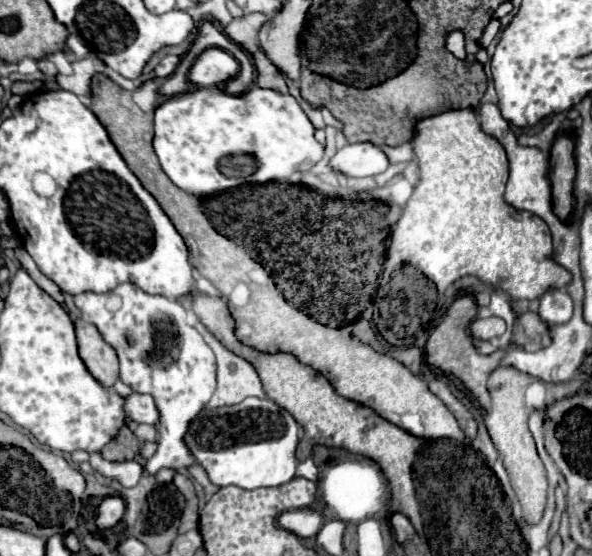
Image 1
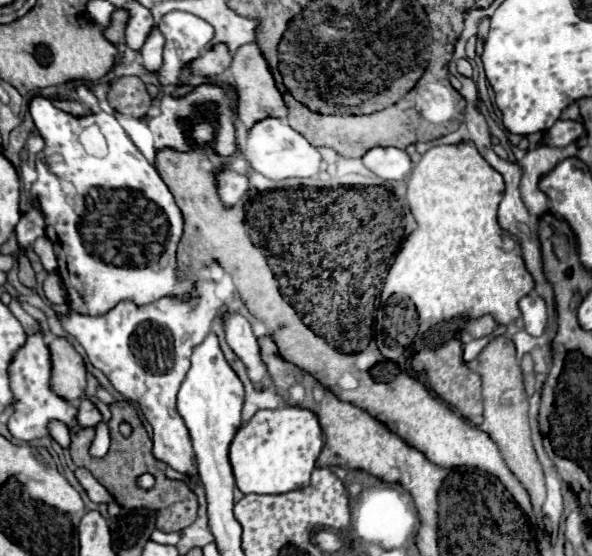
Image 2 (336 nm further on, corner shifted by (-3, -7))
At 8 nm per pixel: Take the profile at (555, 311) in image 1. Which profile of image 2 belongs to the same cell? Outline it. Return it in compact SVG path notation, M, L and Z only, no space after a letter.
M536 292L524 296L520 300L520 310L522 310L526 332L530 336L542 336L548 324L548 310L544 298L540 298Z

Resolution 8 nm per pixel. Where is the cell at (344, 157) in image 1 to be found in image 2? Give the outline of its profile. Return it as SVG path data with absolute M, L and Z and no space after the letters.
M374 146L362 156L362 162L368 170L384 180L402 180L412 170L410 156L398 148Z

